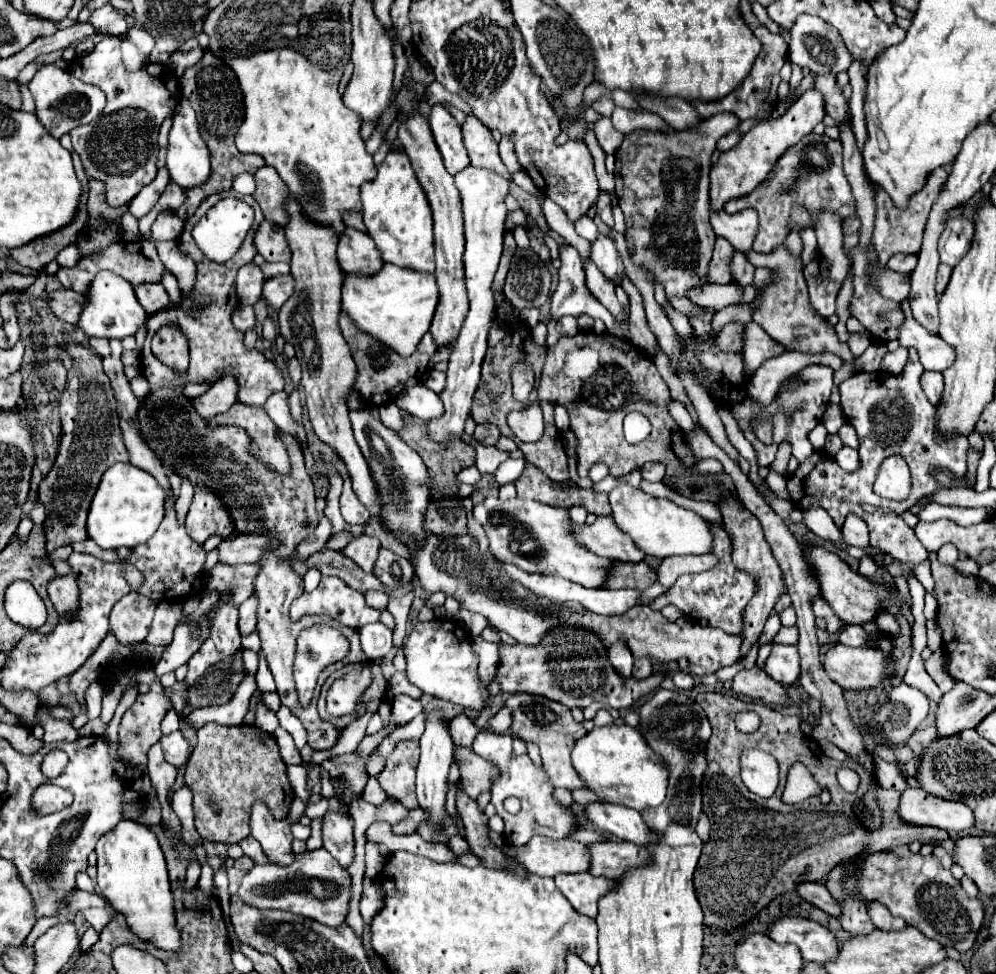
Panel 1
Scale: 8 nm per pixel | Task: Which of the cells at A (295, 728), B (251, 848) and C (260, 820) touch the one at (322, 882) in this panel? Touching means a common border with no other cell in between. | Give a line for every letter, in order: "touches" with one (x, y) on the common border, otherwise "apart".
A: apart
B: touches (261, 864)
C: touches (283, 864)

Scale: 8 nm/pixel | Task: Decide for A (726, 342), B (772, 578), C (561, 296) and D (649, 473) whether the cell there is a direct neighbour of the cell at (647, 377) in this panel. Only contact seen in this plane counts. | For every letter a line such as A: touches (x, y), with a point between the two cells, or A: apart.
A: apart
B: touches (723, 494)
C: touches (617, 335)
D: touches (660, 461)

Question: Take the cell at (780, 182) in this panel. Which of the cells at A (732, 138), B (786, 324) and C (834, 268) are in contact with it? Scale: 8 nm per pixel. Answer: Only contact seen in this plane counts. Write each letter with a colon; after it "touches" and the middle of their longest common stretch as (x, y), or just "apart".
A: apart
B: touches (766, 252)
C: touches (828, 211)

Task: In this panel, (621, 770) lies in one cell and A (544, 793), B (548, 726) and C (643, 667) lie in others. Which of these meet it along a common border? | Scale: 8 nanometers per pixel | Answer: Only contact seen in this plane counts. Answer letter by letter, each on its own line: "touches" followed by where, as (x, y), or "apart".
A: apart
B: touches (571, 761)
C: apart

